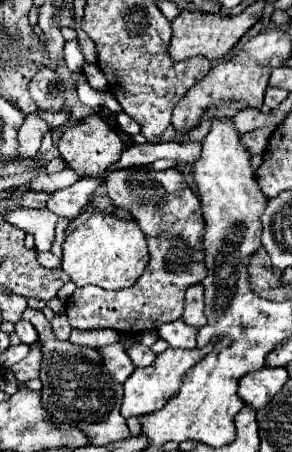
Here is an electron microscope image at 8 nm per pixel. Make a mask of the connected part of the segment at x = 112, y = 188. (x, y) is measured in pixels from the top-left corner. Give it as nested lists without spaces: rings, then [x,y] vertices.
[[[149,166],[139,168],[125,168],[109,174],[105,178],[107,184],[107,196],[113,200],[115,206],[125,208],[141,230],[145,230],[145,236],[149,238],[149,266],[143,272],[143,276],[125,290],[101,290],[99,286],[81,286],[73,292],[73,296],[67,302],[67,316],[69,324],[79,330],[91,330],[91,328],[113,328],[117,332],[137,332],[137,330],[157,330],[165,322],[173,322],[181,318],[183,304],[185,304],[185,290],[191,284],[199,284],[207,270],[203,262],[203,216],[201,216],[201,202],[197,202],[197,196],[189,188],[183,174],[175,168],[169,170],[151,170]]]

